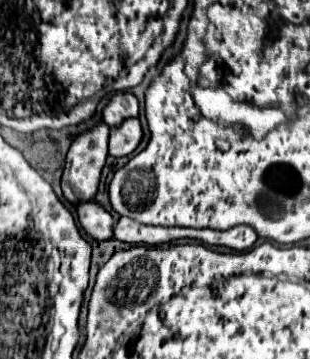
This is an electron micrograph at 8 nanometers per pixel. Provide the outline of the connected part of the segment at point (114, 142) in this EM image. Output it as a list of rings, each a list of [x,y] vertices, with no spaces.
[[[125,118],[119,126],[111,128],[109,136],[109,154],[111,156],[129,156],[141,142],[143,132],[137,118]]]

